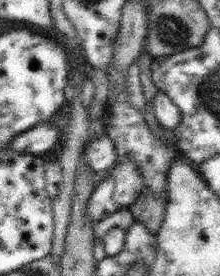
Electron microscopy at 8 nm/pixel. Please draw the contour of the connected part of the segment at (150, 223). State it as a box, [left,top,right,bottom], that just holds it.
[126,192,166,236]

